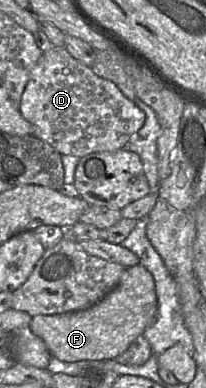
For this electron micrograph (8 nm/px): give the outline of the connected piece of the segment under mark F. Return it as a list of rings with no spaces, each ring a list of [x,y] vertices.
[[[138,264],[125,267],[118,285],[94,306],[72,313],[36,315],[32,317],[29,327],[34,335],[42,339],[52,356],[63,362],[115,359],[154,323],[157,312],[158,302],[154,279],[145,267]]]

